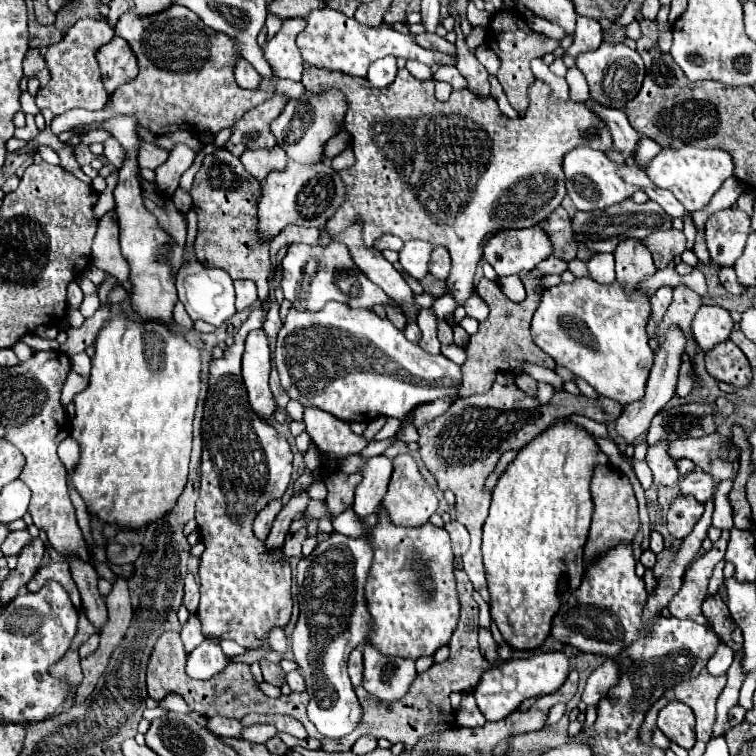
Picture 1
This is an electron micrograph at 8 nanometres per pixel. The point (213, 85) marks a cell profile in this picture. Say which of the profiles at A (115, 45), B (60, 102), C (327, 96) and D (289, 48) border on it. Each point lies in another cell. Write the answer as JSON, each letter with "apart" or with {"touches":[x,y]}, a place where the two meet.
{"A":{"touches":[136,60]},"B":{"touches":[86,109]},"C":{"touches":[300,97]},"D":{"touches":[288,78]}}

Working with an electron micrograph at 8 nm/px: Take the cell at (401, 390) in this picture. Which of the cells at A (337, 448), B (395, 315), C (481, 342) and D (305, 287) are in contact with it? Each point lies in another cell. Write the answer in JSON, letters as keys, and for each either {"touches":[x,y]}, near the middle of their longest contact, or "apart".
{"A":{"touches":[327,412]},"B":{"touches":[394,325]},"C":{"touches":[461,379]},"D":{"touches":[330,301]}}

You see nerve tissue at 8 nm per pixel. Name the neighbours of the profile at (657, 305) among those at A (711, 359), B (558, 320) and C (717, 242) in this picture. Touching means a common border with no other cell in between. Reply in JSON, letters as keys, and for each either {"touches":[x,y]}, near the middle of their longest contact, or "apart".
{"A":"apart","B":{"touches":[648,319]},"C":"apart"}

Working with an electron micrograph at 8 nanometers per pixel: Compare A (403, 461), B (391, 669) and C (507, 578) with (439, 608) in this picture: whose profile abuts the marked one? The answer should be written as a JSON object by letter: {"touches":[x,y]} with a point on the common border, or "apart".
{"A":{"touches":[400,525]},"B":{"touches":[388,655]},"C":"apart"}

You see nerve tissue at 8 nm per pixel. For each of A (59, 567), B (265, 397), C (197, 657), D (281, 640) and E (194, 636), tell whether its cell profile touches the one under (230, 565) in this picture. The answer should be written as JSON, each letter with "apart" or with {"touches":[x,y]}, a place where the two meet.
{"A":"apart","B":{"touches":[242,377]},"C":{"touches":[212,641]},"D":{"touches":[268,635]},"E":{"touches":[200,627]}}

